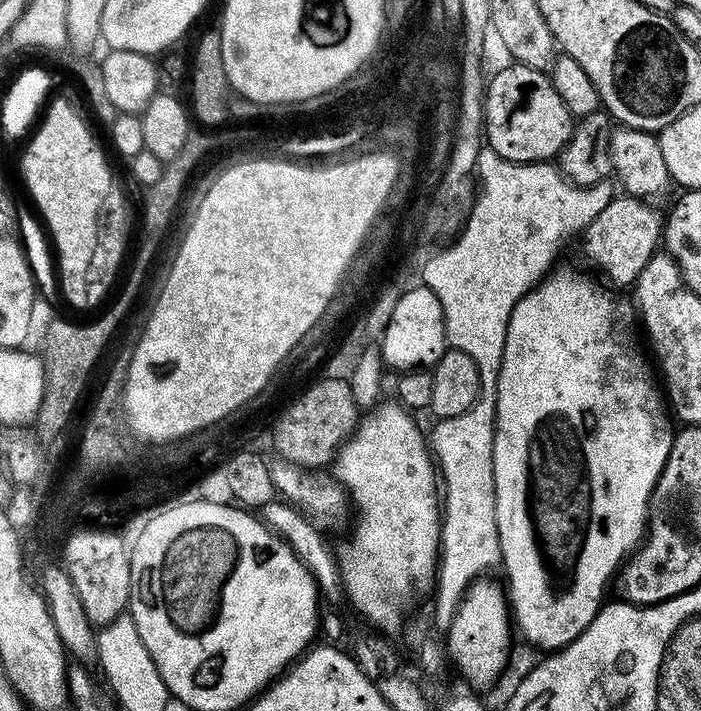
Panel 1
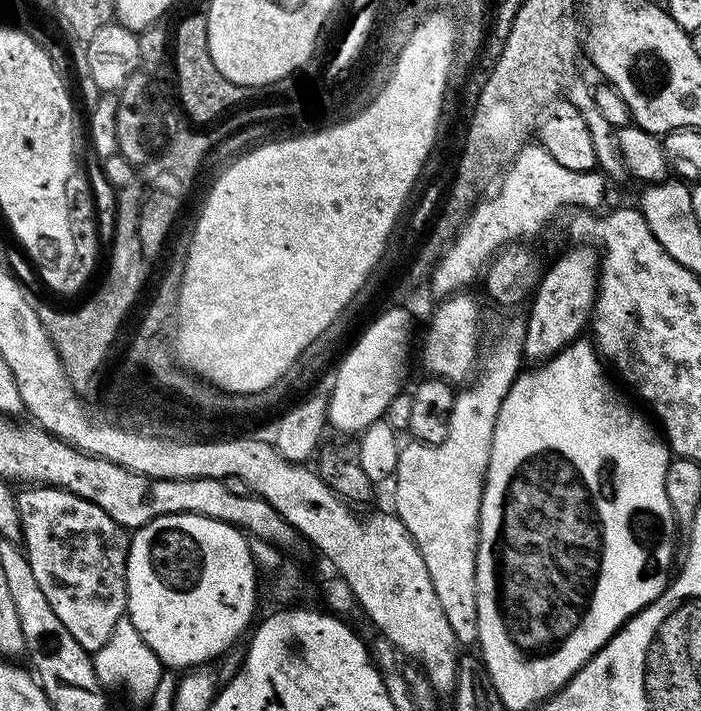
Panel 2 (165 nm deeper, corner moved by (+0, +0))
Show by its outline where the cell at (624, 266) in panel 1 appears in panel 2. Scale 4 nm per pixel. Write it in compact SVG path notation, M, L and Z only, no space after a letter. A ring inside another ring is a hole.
M583 242L577 243L576 248L568 248L548 269L543 269L538 283L534 288L534 295L531 297L532 309L526 315L524 326L524 355L523 359L528 362L543 362L572 344L581 335L580 332L589 327L592 318L592 308L596 305L596 285L600 271L600 252L593 245Z

